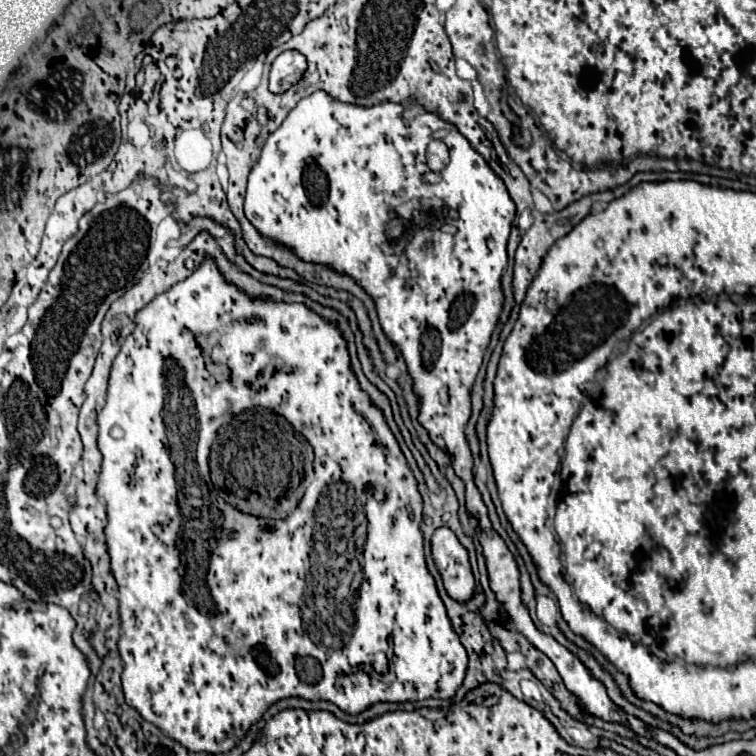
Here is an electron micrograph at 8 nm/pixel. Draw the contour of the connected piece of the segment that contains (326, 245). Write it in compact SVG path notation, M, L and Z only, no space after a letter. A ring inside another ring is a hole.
M316 91L304 99L288 113L284 123L270 133L262 147L262 155L258 163L252 167L248 175L248 191L244 199L244 213L246 219L264 235L266 239L272 239L274 243L280 243L282 247L292 247L300 259L306 263L324 263L324 267L332 267L332 271L340 271L342 275L348 275L368 291L368 295L374 299L378 321L382 325L382 331L388 341L392 341L400 355L406 361L406 369L412 377L412 391L418 397L418 421L428 431L434 445L438 445L444 453L452 457L452 467L460 479L464 479L466 485L466 511L478 521L478 539L482 545L482 553L486 559L490 589L496 595L496 601L500 603L500 623L504 627L512 627L512 631L522 633L538 651L542 651L558 669L560 677L564 679L564 685L572 695L576 695L580 711L600 717L610 723L622 723L628 725L636 735L652 737L656 731L648 729L640 719L626 715L622 709L618 709L606 695L606 689L600 681L596 681L590 671L556 639L550 635L540 633L530 615L528 609L522 605L520 599L520 571L516 567L516 561L512 553L508 551L506 543L494 533L486 507L482 503L482 497L474 485L472 477L472 457L470 449L464 437L464 425L470 419L470 389L478 375L478 369L482 365L482 357L486 351L486 345L490 343L490 335L498 323L498 315L502 311L502 287L500 277L508 263L506 255L506 241L510 235L512 219L514 219L514 203L500 181L500 177L494 175L494 171L488 167L488 163L482 159L478 151L470 147L470 143L448 123L444 123L436 113L420 113L414 121L404 123L400 119L402 105L398 103L382 103L374 107L358 107L334 101L324 91ZM434 131L446 131L444 143L450 149L450 163L444 169L444 181L438 177L438 181L431 181L434 175L426 165L426 147L434 139ZM423 197L437 197L448 205L448 211L458 211L458 219L454 221L458 233L454 237L448 237L448 241L442 245L436 239L424 251L406 251L408 253L408 269L416 271L416 277L404 277L398 275L396 263L390 255L384 255L384 233L382 227L390 213L400 205L413 199Z

